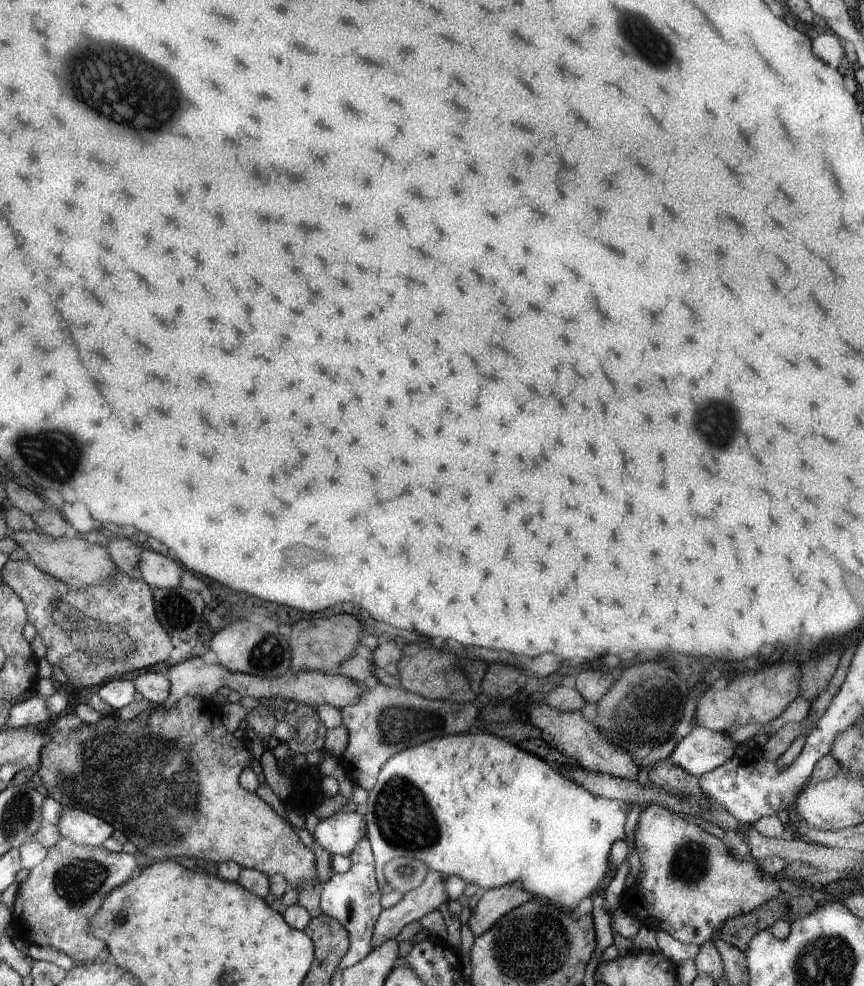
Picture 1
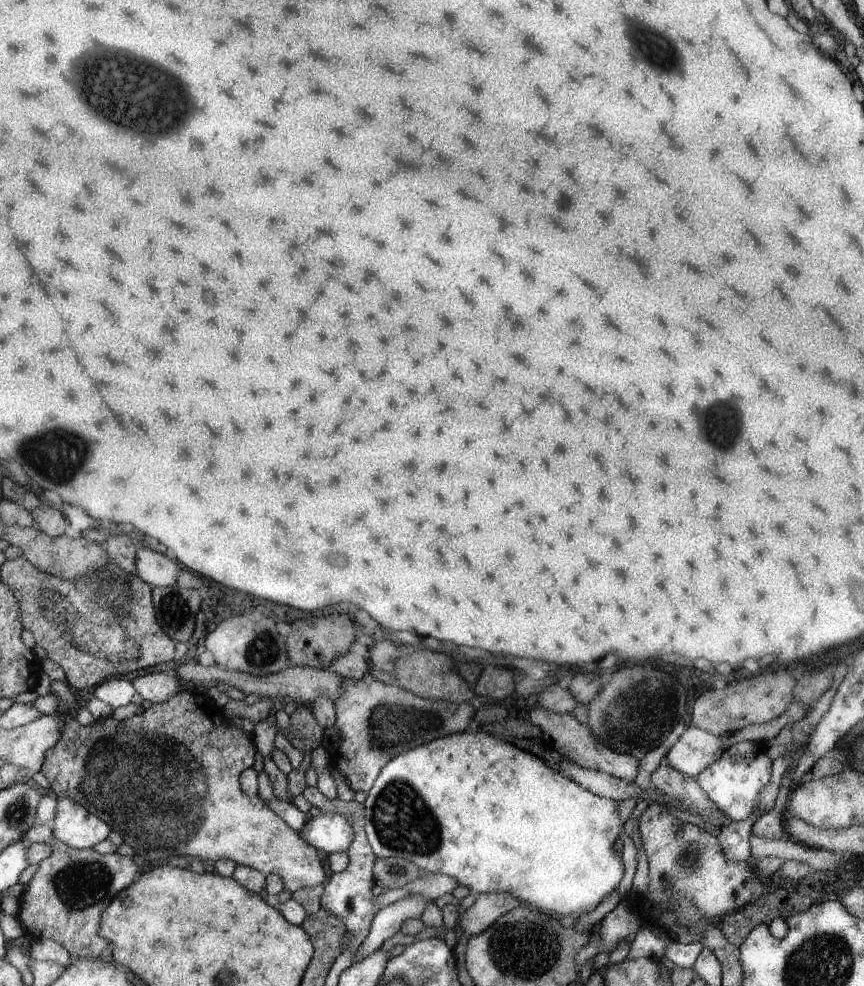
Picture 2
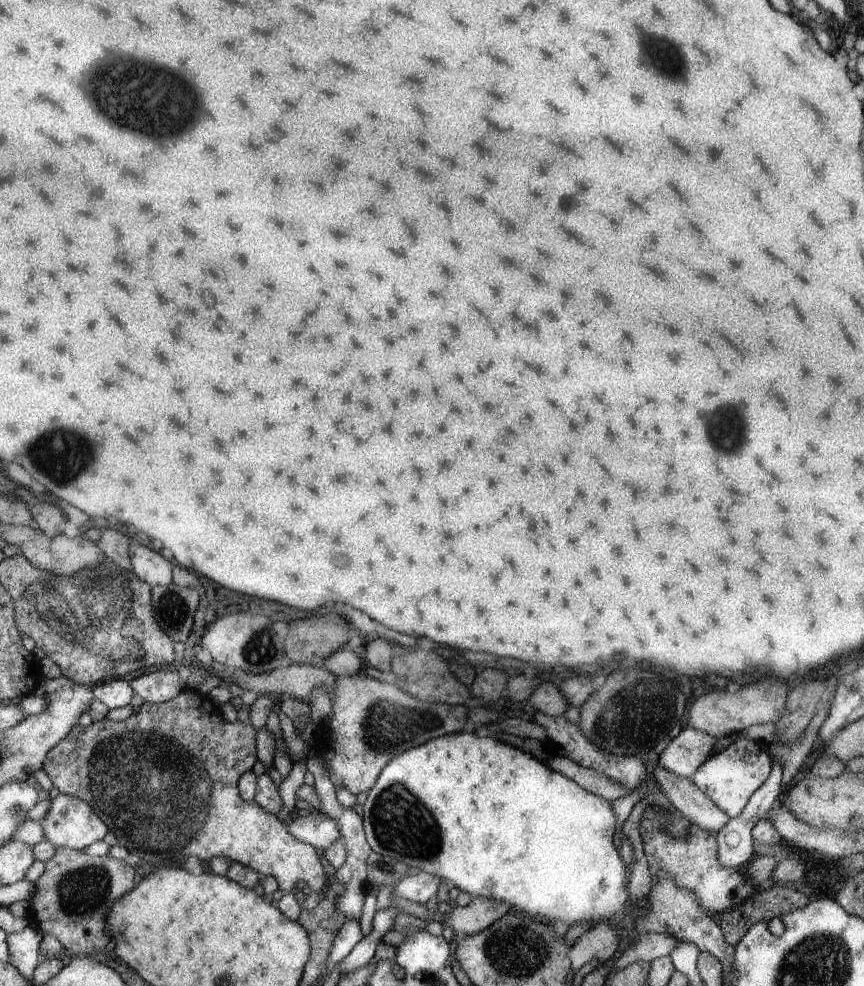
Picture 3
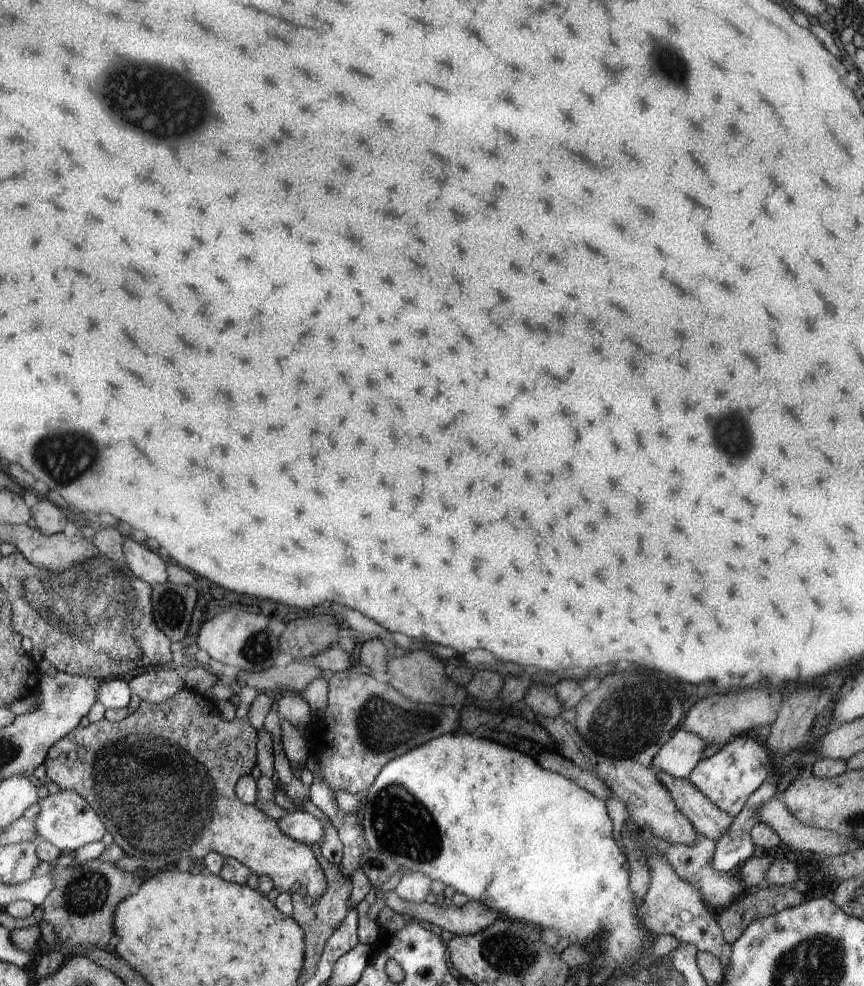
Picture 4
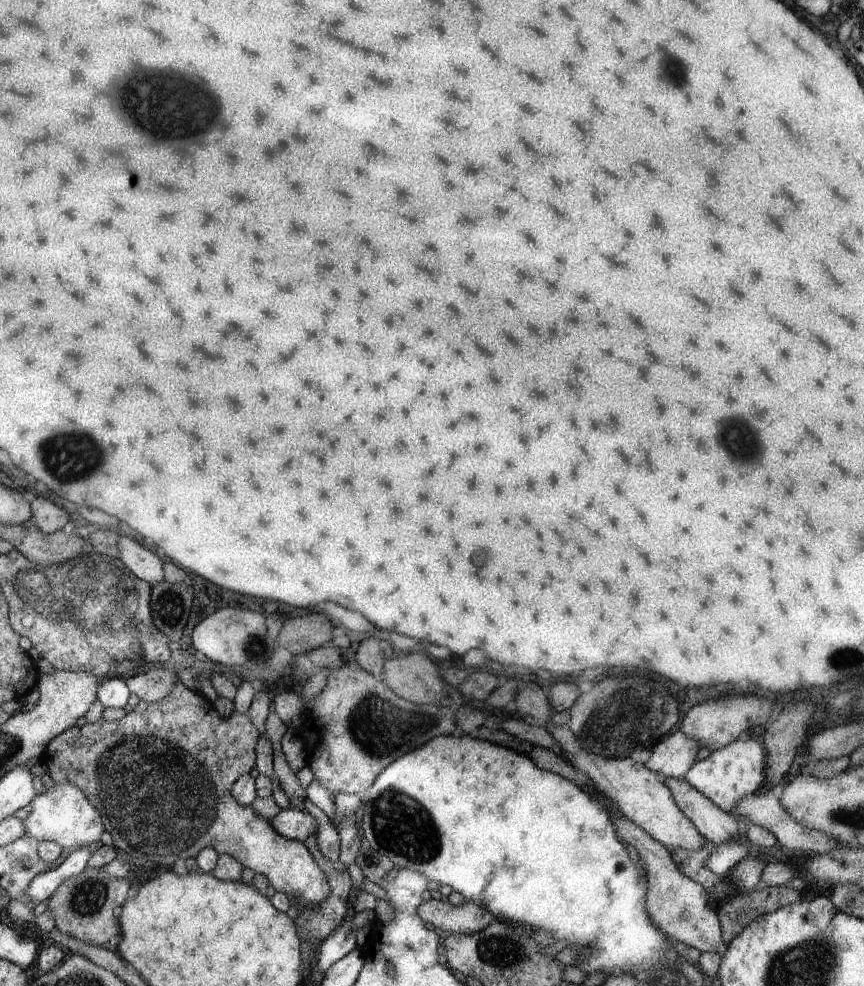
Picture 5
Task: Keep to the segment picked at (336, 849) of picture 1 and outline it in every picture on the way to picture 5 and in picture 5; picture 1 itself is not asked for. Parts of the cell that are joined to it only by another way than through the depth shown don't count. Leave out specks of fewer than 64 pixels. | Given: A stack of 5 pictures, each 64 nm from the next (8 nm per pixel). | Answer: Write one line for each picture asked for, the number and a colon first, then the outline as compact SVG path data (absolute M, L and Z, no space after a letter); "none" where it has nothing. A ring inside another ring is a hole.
2: M317 814L297 834L325 854L347 852L353 840L353 828L341 814Z
3: M311 812L307 816L289 816L285 820L285 826L297 840L313 846L319 852L327 850L335 840L341 840L339 828L335 826L333 818L321 812Z
4: M299 808L287 810L279 820L275 820L275 824L281 828L283 834L307 846L317 844L323 836L323 822Z
5: M293 808L279 810L271 818L271 826L279 836L297 842L305 842L309 834L315 834L315 820L307 812L299 812Z

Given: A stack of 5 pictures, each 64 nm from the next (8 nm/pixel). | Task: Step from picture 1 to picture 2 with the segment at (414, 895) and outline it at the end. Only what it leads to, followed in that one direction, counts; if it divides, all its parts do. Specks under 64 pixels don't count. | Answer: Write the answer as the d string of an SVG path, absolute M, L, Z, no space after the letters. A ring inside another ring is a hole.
M405 896L405 898L397 900L395 904L389 904L385 908L381 906L379 912L371 920L369 934L365 936L363 944L357 948L351 962L357 964L357 962L365 960L367 956L371 956L373 952L379 952L381 944L399 932L401 922L405 918L421 918L427 904L429 904L429 900L425 900L421 896Z

